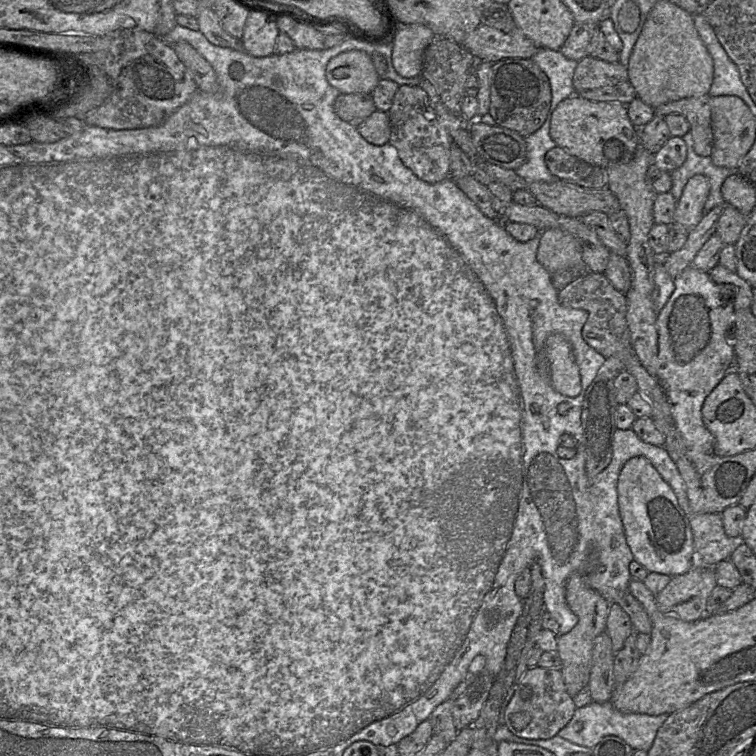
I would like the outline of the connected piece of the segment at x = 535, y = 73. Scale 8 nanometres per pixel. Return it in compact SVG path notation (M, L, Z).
M506 58L492 63L489 114L497 126L527 137L545 123L551 99L549 78L531 58Z

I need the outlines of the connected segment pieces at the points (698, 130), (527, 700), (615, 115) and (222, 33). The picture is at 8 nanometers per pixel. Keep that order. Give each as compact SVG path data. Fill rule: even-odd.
M694 96L668 102L655 108L655 115L683 115L690 124L694 150L702 156L711 156L713 150L713 130L711 120L710 96Z
M535 667L528 669L520 679L516 678L514 693L505 711L505 724L516 736L530 740L547 740L558 735L572 719L576 706L568 694L560 669ZM516 712L527 712L531 715L530 724L523 730L515 730L511 716Z
M580 94L558 104L552 113L550 137L568 154L605 170L628 163L640 145L640 130L627 115L627 105L591 101Z
M199 6L197 20L199 31L216 46L231 48L236 51L244 52L241 39L237 39L228 34L221 26L219 19L212 7Z

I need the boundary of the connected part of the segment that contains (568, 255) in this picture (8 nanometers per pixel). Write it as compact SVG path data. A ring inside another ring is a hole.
M557 228L540 233L537 260L551 275L563 270L571 270L577 275L590 272L582 258L581 244L574 236Z

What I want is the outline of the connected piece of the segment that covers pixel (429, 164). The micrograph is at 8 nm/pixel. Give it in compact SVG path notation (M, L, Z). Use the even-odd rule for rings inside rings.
M399 86L388 115L391 128L389 143L397 149L401 161L425 182L437 183L449 177L453 141L440 124L427 93L420 86Z

